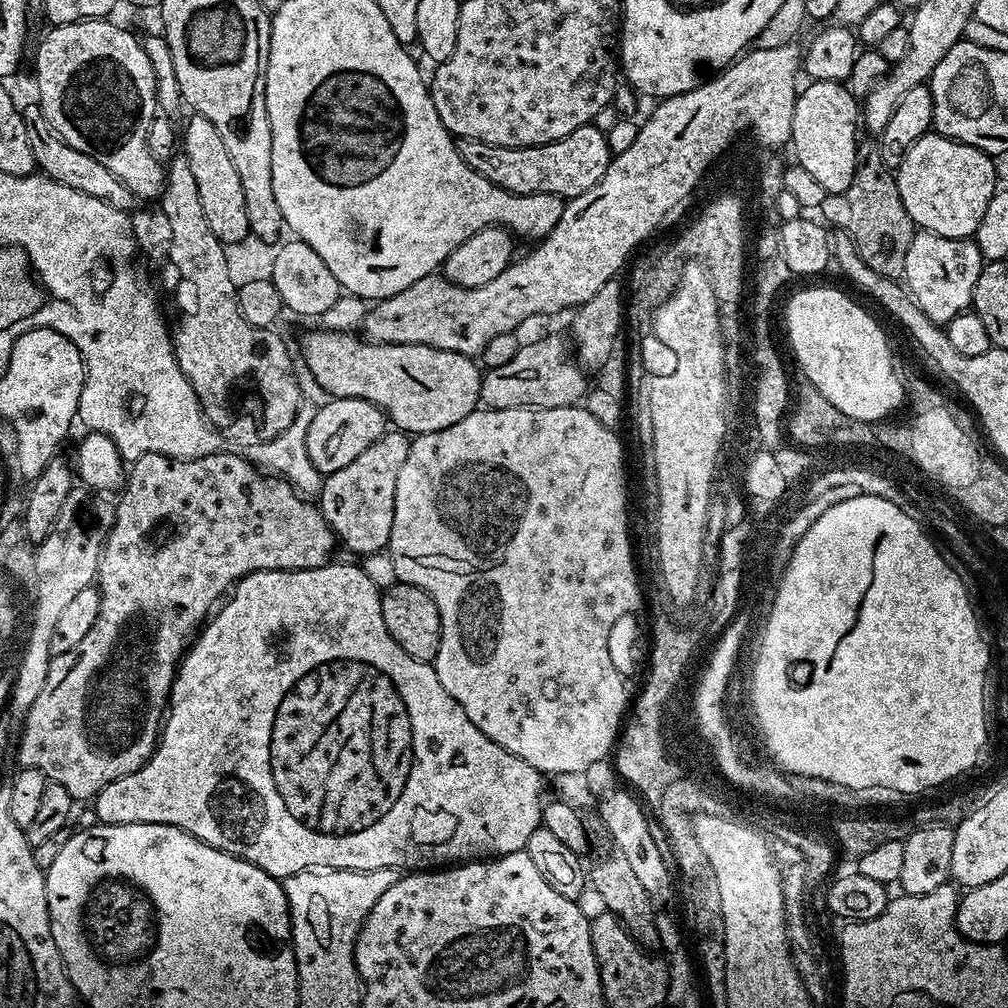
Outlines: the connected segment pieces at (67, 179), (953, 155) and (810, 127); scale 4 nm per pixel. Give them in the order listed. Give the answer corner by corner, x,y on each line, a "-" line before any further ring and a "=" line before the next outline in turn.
39,106
25,107
23,114
26,130
30,134
30,146
34,150
36,166
43,175
50,177
51,180
57,180
62,186
82,190
82,194
90,194
99,200
106,200
115,208
132,210
132,207
138,204
138,197
121,180
114,178
114,174
110,174
110,170
102,166
102,162
97,162
95,158
90,158
90,154
82,154
82,150
74,150
74,146
67,144
56,133
54,126
50,126
50,122
44,117
=
929,134
918,138
895,169
898,194
902,194
906,214
923,231
959,240
975,237
978,222
982,222
986,205
998,187
996,168
992,164
995,164
993,157
987,152
948,136
=
813,80
805,85
799,89
794,106
790,148
796,151
801,170
821,188
821,193
841,192
850,186
856,169
858,100
852,97
849,85
839,80

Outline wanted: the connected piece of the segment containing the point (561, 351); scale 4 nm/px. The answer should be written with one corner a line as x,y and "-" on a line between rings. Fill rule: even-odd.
560,336
521,343
518,354
503,366
487,369
480,378
480,404
486,408
571,408
589,391
585,369
576,363
569,345

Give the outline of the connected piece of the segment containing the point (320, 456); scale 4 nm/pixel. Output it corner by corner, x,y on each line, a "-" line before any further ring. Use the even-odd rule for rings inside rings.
332,398
327,402
329,404
316,408
310,430
306,430
306,454
310,454
310,462
314,462
321,474
350,466
350,462
354,462
362,450
374,446
374,442
378,442
378,438
382,438
386,431
384,411
362,398

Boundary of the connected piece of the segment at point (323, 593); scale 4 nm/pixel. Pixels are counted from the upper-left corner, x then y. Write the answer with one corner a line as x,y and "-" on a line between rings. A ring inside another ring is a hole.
336,563
297,572
251,572
236,583
182,657
172,684
170,711
162,721
151,758
134,770
134,774
110,782
110,786
95,796
95,819
99,823
165,824
181,828
194,838
242,858
277,878
330,868
349,868
355,872
383,868
428,870
433,866
455,866
527,849
530,834
542,824
545,773
486,738
486,734
466,718
466,710
462,710
462,706
446,694
442,682
438,682
435,667
410,658
410,654
390,638
390,630
386,630
386,622
382,622
381,589
370,582
361,565

